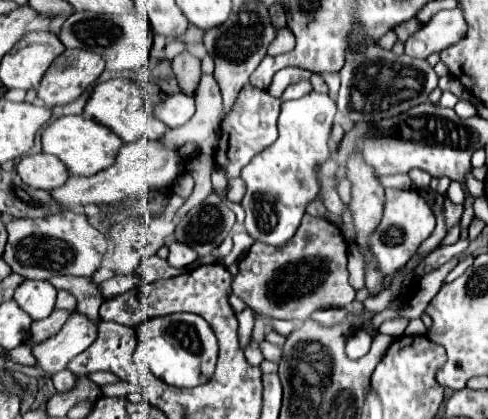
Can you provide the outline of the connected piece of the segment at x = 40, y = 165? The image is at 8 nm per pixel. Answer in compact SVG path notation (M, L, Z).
M45 152L23 156L17 164L17 174L25 184L41 190L53 190L69 180L69 170L65 168L65 164Z

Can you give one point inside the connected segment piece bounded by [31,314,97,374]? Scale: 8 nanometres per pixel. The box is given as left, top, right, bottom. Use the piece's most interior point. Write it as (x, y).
(52, 355)

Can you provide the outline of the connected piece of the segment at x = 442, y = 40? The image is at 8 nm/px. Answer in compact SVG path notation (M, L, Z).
M459 8L437 12L421 30L409 36L405 42L405 54L411 58L427 58L433 52L441 52L457 44L467 32L467 24Z

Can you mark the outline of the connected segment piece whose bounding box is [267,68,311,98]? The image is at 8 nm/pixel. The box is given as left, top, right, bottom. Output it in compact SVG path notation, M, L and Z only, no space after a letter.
M285 68L285 70L279 70L273 76L271 86L267 88L267 94L273 96L273 98L279 98L289 84L299 82L299 80L309 80L309 78L311 78L311 72L303 70L303 68Z

